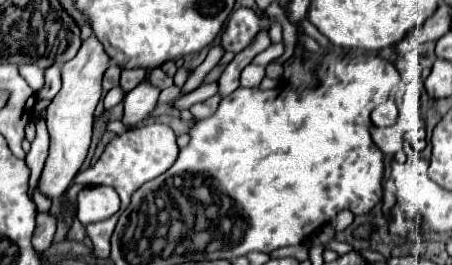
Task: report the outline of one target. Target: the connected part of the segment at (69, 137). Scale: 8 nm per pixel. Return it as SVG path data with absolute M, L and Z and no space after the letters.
M95 35L83 41L79 53L63 65L63 89L55 95L51 105L45 111L47 129L51 135L49 155L45 159L45 167L39 179L39 191L45 197L61 197L65 189L71 185L71 179L81 169L89 143L91 143L91 127L93 127L93 111L101 99L101 79L111 59L107 57L103 45Z

